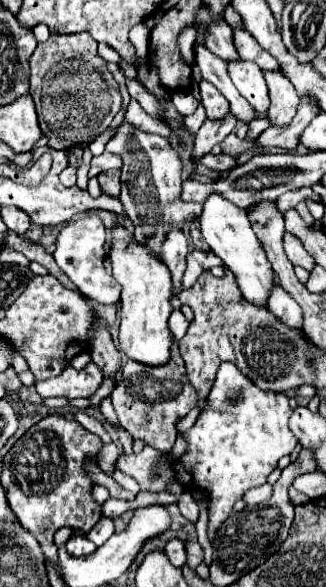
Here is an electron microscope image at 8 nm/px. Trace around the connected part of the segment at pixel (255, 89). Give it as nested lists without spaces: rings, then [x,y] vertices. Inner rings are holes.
[[[236,60],[236,62],[228,62],[228,72],[238,92],[258,112],[266,112],[270,106],[270,98],[268,98],[268,86],[262,70],[256,64],[250,64],[246,60]]]

